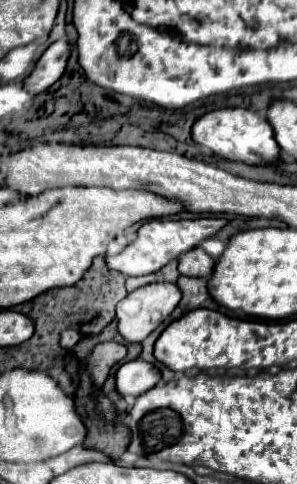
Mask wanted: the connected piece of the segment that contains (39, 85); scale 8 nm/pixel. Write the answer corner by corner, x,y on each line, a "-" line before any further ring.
65,40
53,42
37,60
33,72
23,80
23,88
37,96
41,92
45,92
51,84
55,84
61,74
65,72
65,64
69,58
69,44

